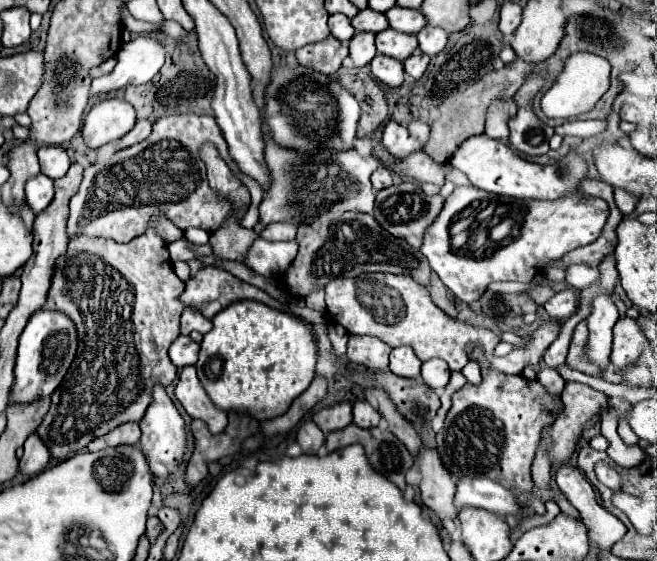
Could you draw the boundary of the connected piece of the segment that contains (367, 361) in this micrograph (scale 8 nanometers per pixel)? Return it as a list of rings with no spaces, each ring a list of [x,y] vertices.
[[[350,335],[346,357],[352,363],[364,365],[374,371],[382,371],[388,367],[388,355],[392,347],[370,335]]]

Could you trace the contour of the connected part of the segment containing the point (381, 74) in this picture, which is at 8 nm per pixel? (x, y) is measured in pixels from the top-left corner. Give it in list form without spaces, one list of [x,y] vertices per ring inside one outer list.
[[[380,53],[370,61],[370,71],[378,81],[382,81],[388,87],[400,87],[404,81],[402,63],[394,61],[392,57],[384,57]]]

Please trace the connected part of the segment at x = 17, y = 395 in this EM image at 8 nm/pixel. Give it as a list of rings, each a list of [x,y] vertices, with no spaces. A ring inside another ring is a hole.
[[[40,309],[30,317],[26,329],[20,335],[16,367],[14,367],[14,385],[10,389],[10,403],[34,403],[38,399],[50,397],[56,387],[62,383],[78,347],[78,335],[74,323],[62,313]]]

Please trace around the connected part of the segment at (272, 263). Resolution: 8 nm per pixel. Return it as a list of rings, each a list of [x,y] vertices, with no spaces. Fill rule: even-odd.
[[[258,237],[250,247],[246,261],[262,277],[276,277],[276,275],[280,277],[288,269],[288,265],[294,261],[296,251],[298,251],[296,239],[272,243]]]

